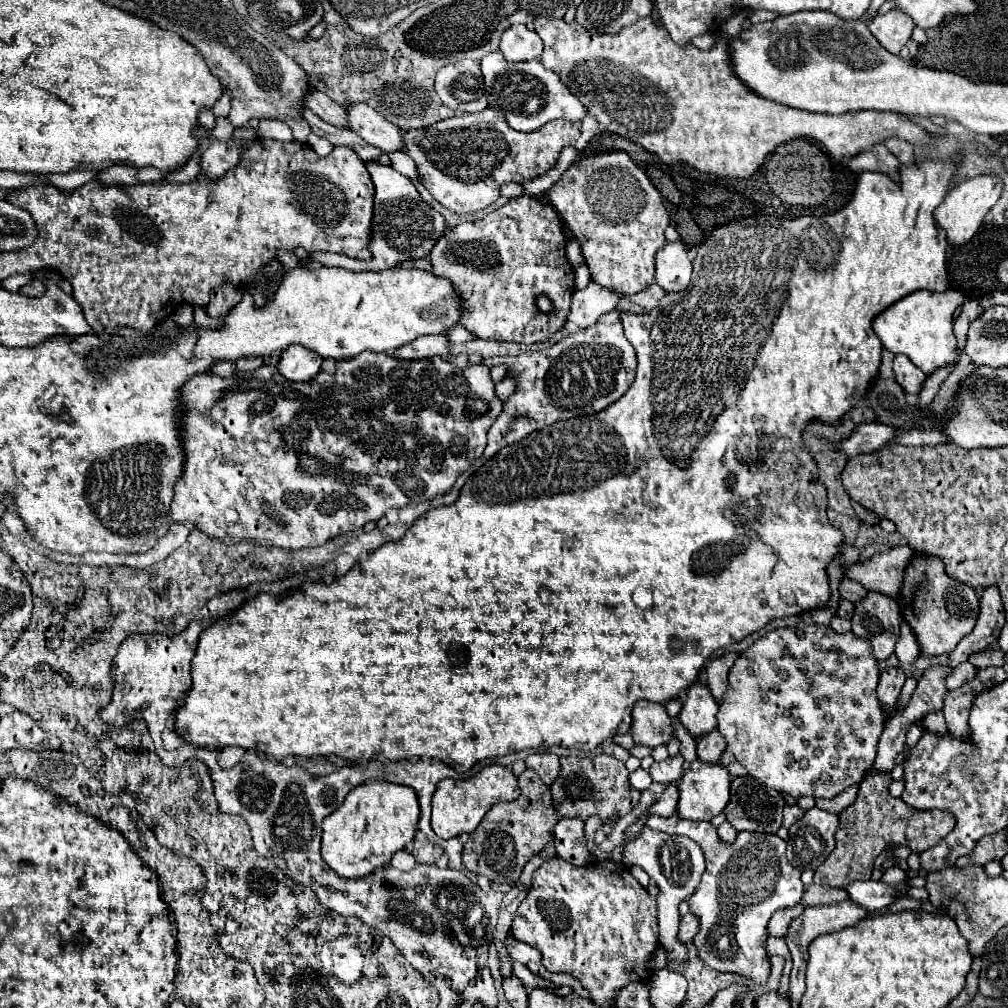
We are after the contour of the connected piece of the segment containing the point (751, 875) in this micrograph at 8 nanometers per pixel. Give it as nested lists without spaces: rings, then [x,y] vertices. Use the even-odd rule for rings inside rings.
[[[673,813],[669,817],[661,817],[661,815],[651,815],[647,819],[647,827],[655,829],[655,831],[663,831],[663,833],[677,833],[677,835],[687,835],[693,841],[697,841],[705,853],[707,859],[707,869],[703,873],[701,885],[697,887],[697,891],[689,897],[689,907],[691,911],[701,919],[701,933],[697,933],[695,937],[695,945],[699,949],[699,957],[703,959],[705,965],[711,965],[713,969],[719,971],[731,971],[731,973],[739,973],[751,981],[755,981],[757,985],[763,985],[771,973],[771,963],[769,963],[769,953],[765,949],[767,943],[767,923],[771,919],[771,915],[779,909],[787,909],[787,907],[795,907],[801,897],[803,897],[803,883],[801,883],[801,871],[795,869],[787,857],[785,857],[785,841],[777,835],[769,835],[769,833],[751,833],[751,831],[741,831],[735,839],[735,843],[731,845],[723,845],[717,837],[717,829],[707,823],[695,823],[695,821],[687,821],[683,817],[679,817],[679,813]]]

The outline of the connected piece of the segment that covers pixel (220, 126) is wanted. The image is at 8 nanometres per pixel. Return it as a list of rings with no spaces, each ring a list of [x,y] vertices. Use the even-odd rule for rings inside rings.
[[[219,117],[219,119],[217,119],[217,125],[215,125],[215,129],[213,129],[213,137],[215,137],[217,141],[229,141],[233,131],[235,131],[235,127],[233,127],[225,117]]]

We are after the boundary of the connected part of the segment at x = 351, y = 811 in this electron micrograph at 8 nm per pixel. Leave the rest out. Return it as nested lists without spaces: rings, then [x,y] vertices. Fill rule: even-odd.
[[[379,779],[365,781],[355,789],[351,789],[351,793],[347,793],[343,805],[337,811],[333,811],[329,817],[323,819],[323,839],[321,839],[323,861],[343,877],[365,877],[373,873],[373,869],[389,865],[393,853],[405,849],[405,845],[413,841],[417,833],[417,823],[419,823],[419,801],[413,789]]]

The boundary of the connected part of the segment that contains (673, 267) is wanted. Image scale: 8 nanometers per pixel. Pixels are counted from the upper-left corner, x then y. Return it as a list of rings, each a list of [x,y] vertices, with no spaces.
[[[683,241],[667,243],[657,253],[655,281],[665,291],[681,291],[689,285],[691,261],[687,257],[687,247]]]

